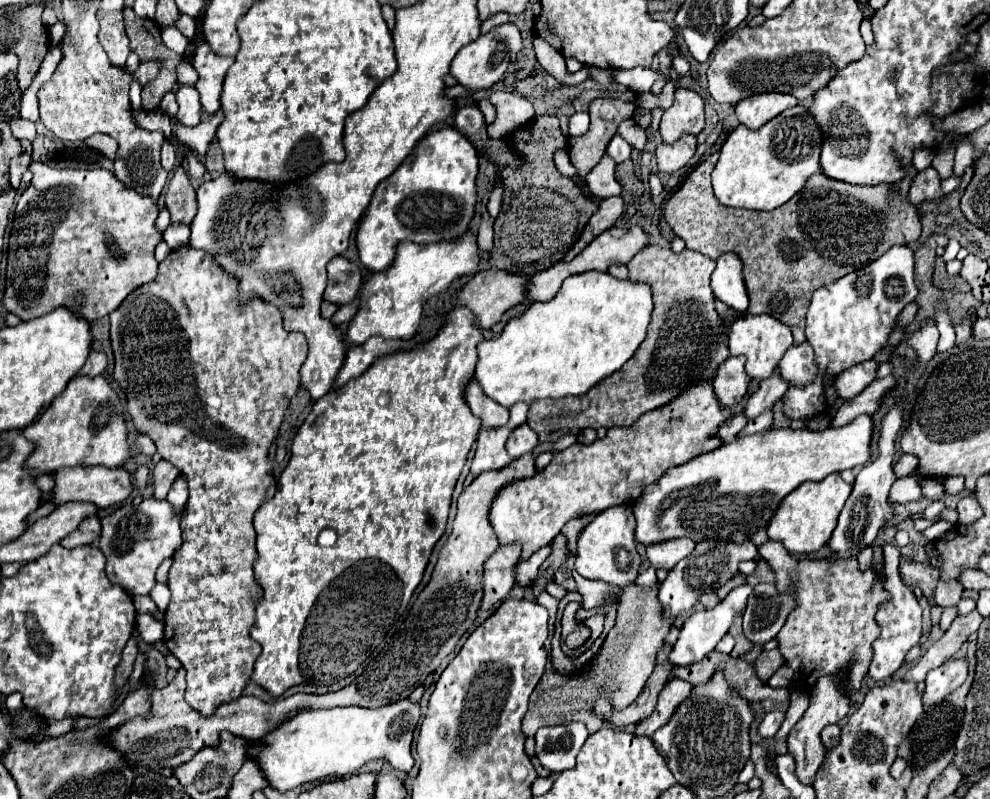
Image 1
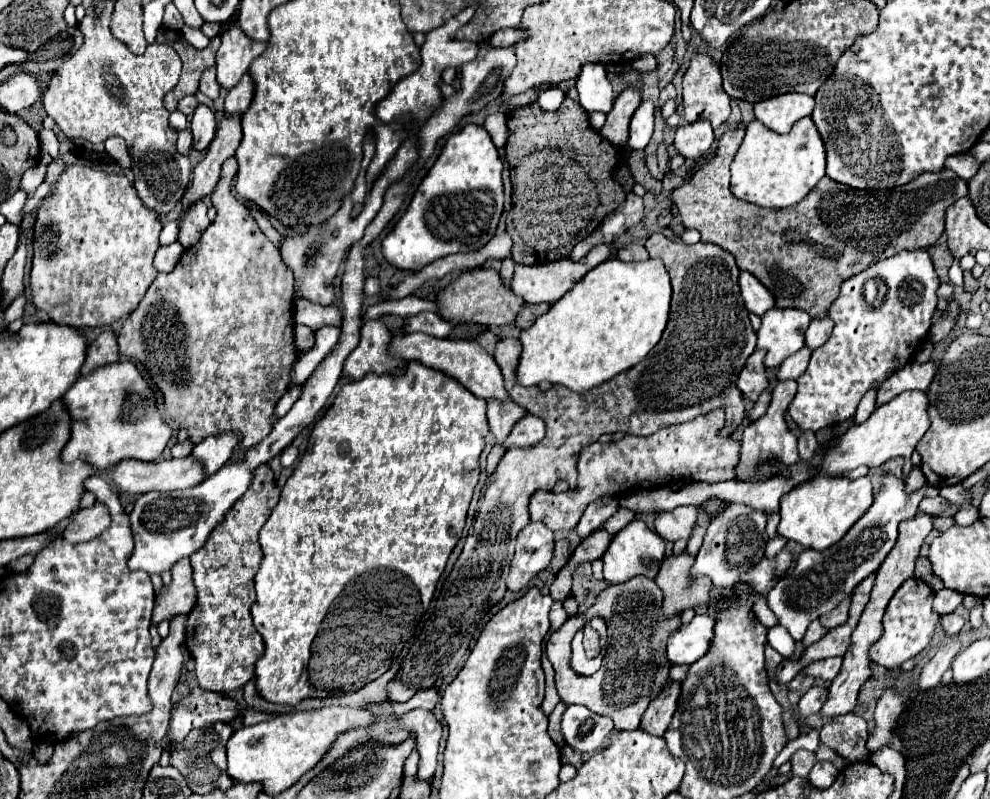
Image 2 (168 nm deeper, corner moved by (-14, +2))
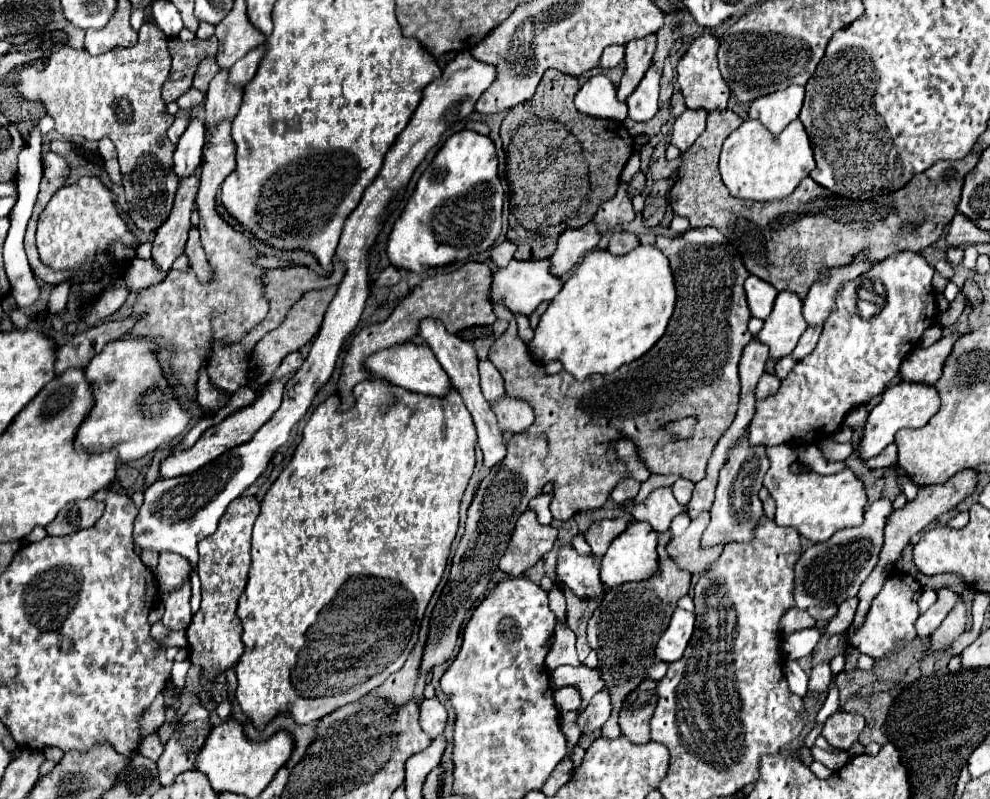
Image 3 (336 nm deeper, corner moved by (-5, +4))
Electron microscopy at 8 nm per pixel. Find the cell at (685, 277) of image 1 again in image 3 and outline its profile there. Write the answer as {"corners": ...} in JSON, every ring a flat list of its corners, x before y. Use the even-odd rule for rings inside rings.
{"corners":[[691,228,677,238,657,236,655,246,669,258,669,266,671,266,675,290,677,290,677,302,675,302,675,310,673,310,673,316,669,320,665,334,641,360,621,366,615,374,589,376,587,380,575,380,567,372,547,376,543,372,543,366,537,364,525,352,525,348,513,348,513,344,525,344,517,336,515,320,511,320,509,328,493,342,493,346,489,350,489,360,501,372,501,376,505,380,507,396,525,400,535,412,535,422,533,422,533,428,529,428,529,432,523,432,521,436,513,436,507,442,505,458,495,468,491,468,491,472,481,480,477,494,473,496,473,502,469,504,465,534,453,556,451,576,431,614,429,634,427,634,427,644,423,650,421,664,419,664,419,674,429,672,435,666,439,666,451,658,463,622,469,618,469,614,475,610,475,606,483,600,483,596,487,594,487,590,495,578,499,560,507,550,507,544,513,534,517,518,529,508,529,502,543,492,543,486,547,482,555,484,553,516,557,520,565,522,575,512,601,508,603,502,609,498,611,490,615,488,615,484,619,480,627,478,625,466,621,462,609,464,607,456,605,456,605,444,615,442,619,436,627,436,633,440,633,444,639,450,641,460,647,464,647,468,651,472,677,474,691,482,699,482,705,478,705,466,707,466,707,460,709,460,713,448,717,446,719,438,725,434,725,430,735,420,737,404,739,404,737,362,741,358,743,348,753,340,753,336,747,330,747,322,749,322,751,314,745,304,745,290,743,290,743,282,745,282,745,276,749,276,749,272,741,264,737,250,715,228],[685,416,697,418,697,424,691,436,685,442,669,438,669,434,663,430,663,426,671,420,679,420]]}

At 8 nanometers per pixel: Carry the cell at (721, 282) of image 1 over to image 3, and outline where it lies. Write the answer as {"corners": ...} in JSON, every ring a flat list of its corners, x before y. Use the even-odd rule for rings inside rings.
{"corners":[[749,276,743,286,745,286,751,316,765,320,765,316,769,316,769,312,771,312,777,290,771,284,767,284,763,280,757,280,755,276]]}

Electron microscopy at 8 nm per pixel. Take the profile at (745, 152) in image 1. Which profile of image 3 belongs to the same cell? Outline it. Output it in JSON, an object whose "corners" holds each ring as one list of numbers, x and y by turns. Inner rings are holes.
{"corners":[[745,120,723,144,719,172,729,192,743,200,769,202,787,198,803,178,815,168,813,150,807,132,799,120,793,120,781,134,771,134,757,120]]}

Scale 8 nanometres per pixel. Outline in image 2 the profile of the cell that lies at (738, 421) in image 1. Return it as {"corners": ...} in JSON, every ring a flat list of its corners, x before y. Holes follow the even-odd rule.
{"corners":[[764,390,764,392,760,394,760,398,756,400,756,404,754,404,754,406,752,406,752,410,748,412,752,420,756,420,758,416,762,416,762,414,764,414,764,412,768,410,768,404,770,404,770,398,772,398,770,390]]}

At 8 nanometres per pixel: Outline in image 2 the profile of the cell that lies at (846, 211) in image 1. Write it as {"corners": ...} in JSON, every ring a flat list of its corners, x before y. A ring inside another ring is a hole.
{"corners":[[744,124,724,132,718,140,716,156,710,162,702,164,688,182,676,188,672,192,672,200,680,212,684,226,696,228,702,234,704,242,714,242,724,250,730,250,736,256,740,270,754,274,768,290,772,290,778,308,794,306,806,310,812,318,820,318,828,312,830,304,838,298,840,284,846,278,902,250,930,248,944,232,946,208,952,206,958,198,968,196,968,184,948,168,922,174,906,186,898,186,892,190,854,190,824,176,814,186,814,190,810,190,810,194,806,194,806,198,798,202,798,206,790,206,790,210,762,210,760,206,746,204,734,198,734,194,730,192,730,162,738,152,744,134]]}

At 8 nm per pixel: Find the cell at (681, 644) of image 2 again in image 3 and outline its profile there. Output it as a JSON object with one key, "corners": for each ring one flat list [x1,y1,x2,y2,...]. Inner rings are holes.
{"corners":[[677,608,671,616,669,628,663,632,663,636,657,644,657,650,655,650,657,658,667,664,679,660,691,640,693,624,695,624,695,614]]}

